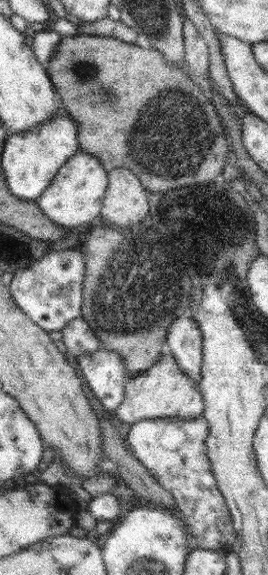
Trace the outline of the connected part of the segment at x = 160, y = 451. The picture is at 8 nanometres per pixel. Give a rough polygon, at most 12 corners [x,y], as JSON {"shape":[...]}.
{"shape":[[145,419],[131,451],[199,549],[236,550],[208,420]]}

